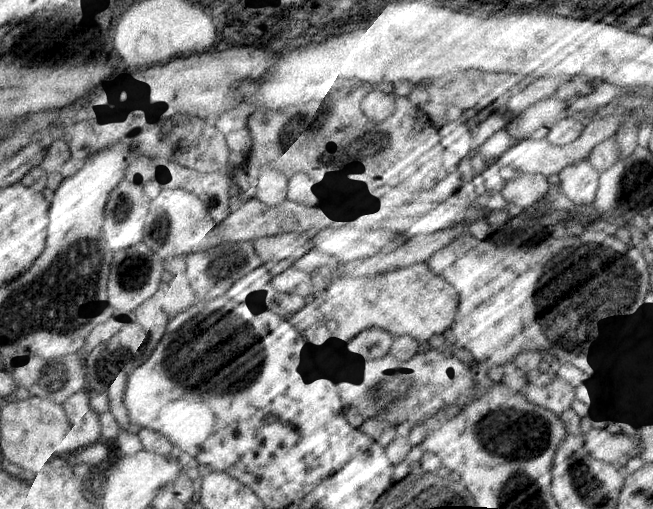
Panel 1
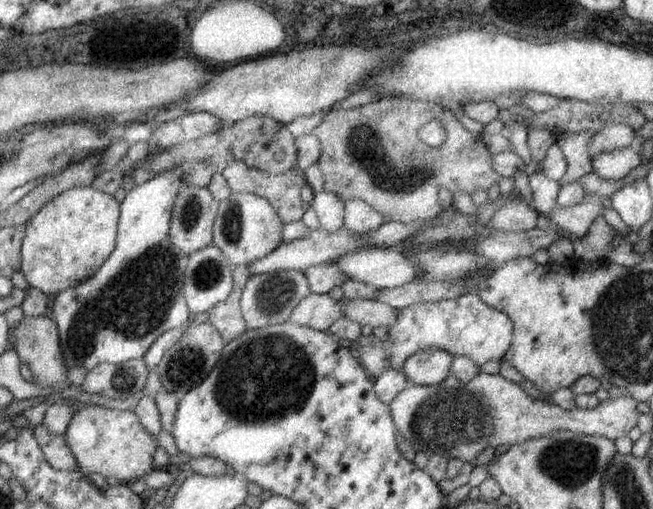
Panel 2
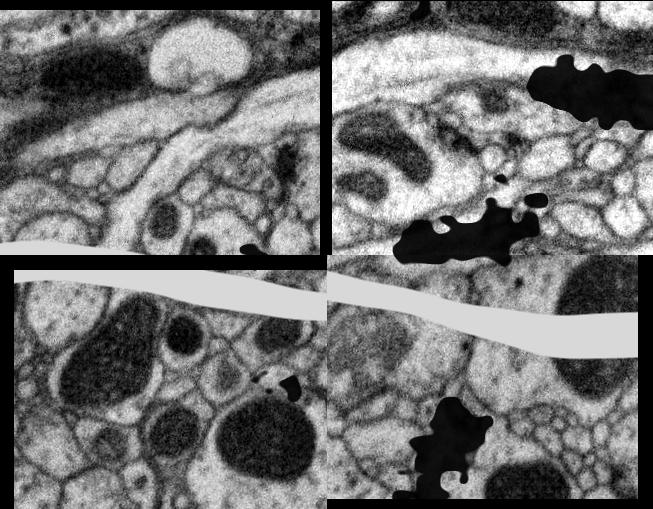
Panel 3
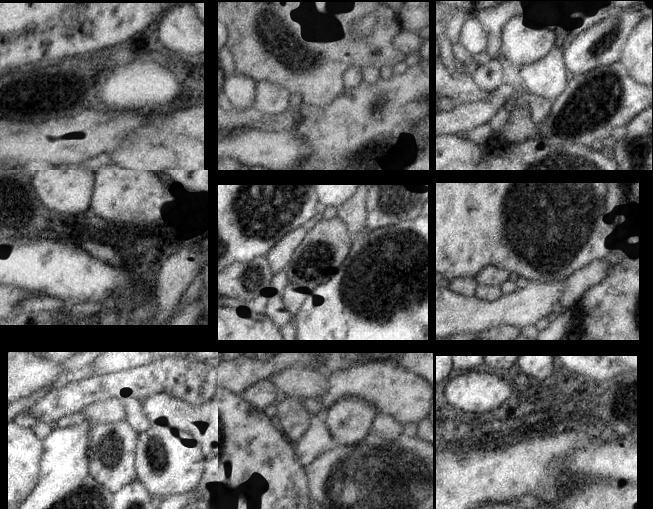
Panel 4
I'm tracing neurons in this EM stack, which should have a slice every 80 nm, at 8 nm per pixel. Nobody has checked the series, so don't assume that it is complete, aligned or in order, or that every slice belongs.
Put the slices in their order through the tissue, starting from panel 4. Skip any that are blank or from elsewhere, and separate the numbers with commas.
4, 2, 1, 3

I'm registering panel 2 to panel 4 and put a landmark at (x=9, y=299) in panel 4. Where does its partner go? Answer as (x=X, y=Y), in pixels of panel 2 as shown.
(x=536, y=95)

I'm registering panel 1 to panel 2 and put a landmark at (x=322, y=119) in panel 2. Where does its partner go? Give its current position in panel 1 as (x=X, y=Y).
(x=248, y=116)

